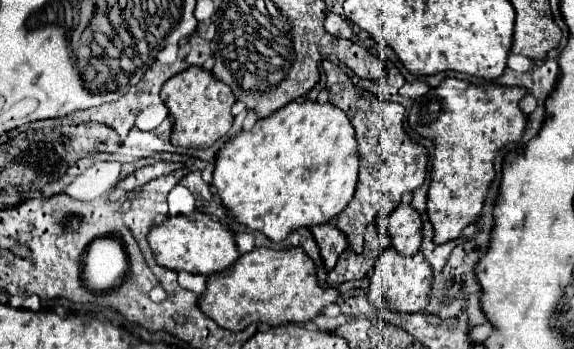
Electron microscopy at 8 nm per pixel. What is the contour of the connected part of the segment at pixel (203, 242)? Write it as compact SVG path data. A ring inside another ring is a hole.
M192 212L188 216L168 216L166 222L154 226L146 238L158 266L170 268L174 272L184 270L190 274L210 276L222 268L232 266L240 256L234 244L234 234L202 212Z

